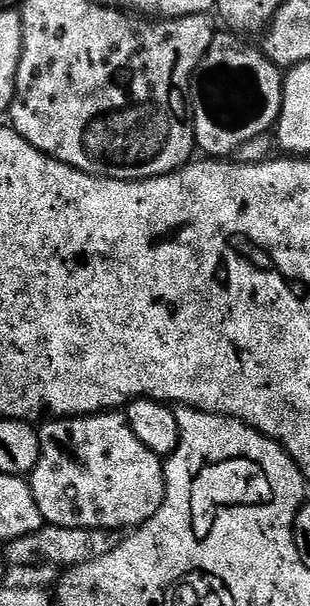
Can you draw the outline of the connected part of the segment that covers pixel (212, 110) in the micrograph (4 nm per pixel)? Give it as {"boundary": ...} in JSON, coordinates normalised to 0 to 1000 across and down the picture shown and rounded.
{"boundary":[[[713,51],[690,53],[687,69],[668,86],[661,86],[661,96],[648,99],[635,107],[635,119],[623,122],[623,132],[616,135],[616,205],[623,208],[623,224],[629,228],[629,239],[639,248],[648,246],[652,254],[671,256],[687,262],[726,262],[742,256],[761,254],[768,244],[777,239],[797,236],[803,229],[819,229],[839,219],[865,219],[890,208],[894,193],[906,186],[906,157],[913,152],[913,120],[894,109],[877,107],[865,97],[858,97],[852,86],[839,79],[829,81],[816,74],[800,74],[790,68],[774,68],[768,56],[752,51],[726,51],[739,54],[713,54]]]}

